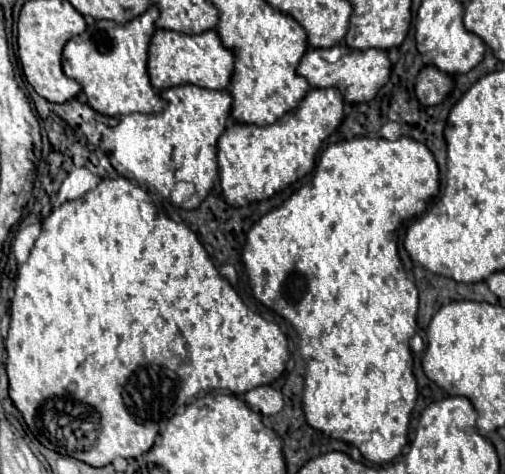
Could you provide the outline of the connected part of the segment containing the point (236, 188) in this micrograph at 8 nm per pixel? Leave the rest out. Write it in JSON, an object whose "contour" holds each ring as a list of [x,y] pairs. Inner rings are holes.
{"contour":[[[312,88],[296,112],[288,112],[274,124],[256,126],[232,122],[218,140],[218,164],[222,196],[232,206],[266,200],[288,184],[306,176],[316,162],[322,142],[340,126],[344,98],[336,88]]]}

